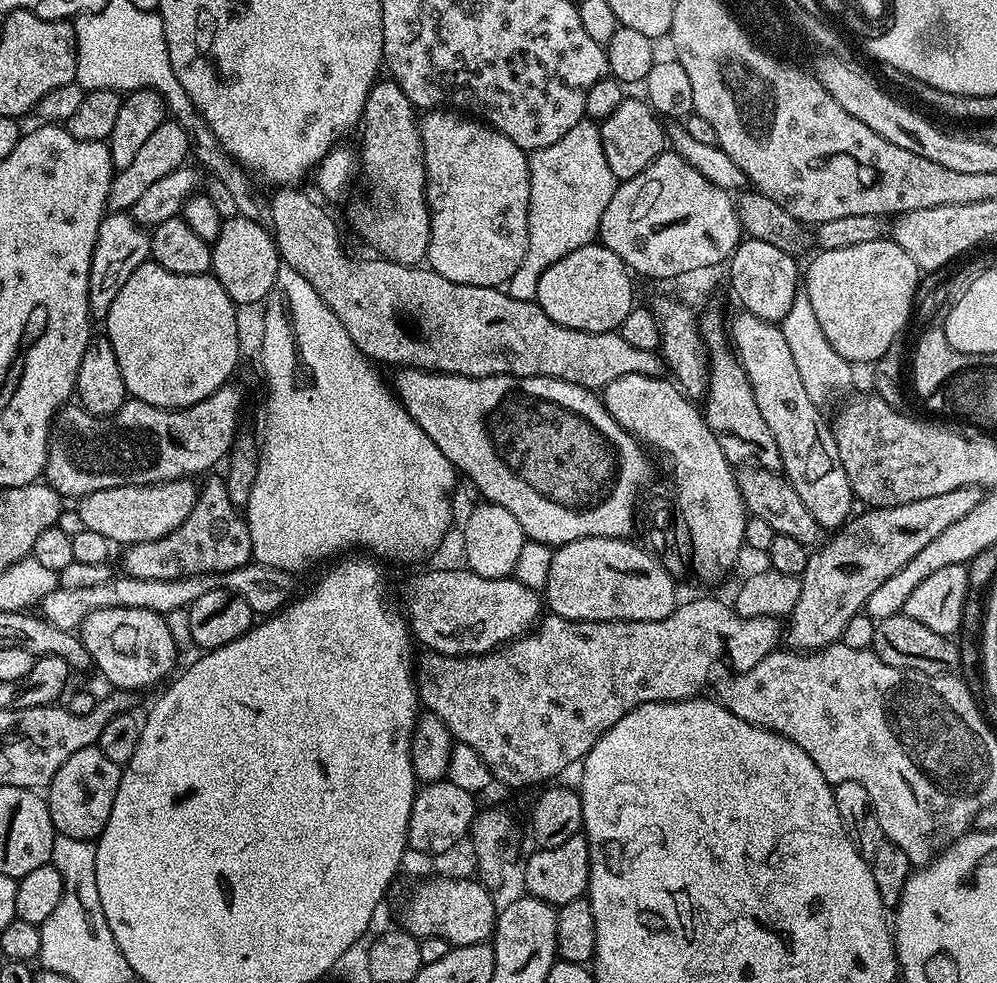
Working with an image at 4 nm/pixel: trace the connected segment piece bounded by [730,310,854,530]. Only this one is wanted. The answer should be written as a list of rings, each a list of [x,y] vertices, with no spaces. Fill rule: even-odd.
[[[743,310],[730,320],[730,343],[748,376],[754,402],[778,442],[782,472],[794,486],[798,498],[806,502],[806,510],[814,514],[821,529],[836,530],[853,515],[854,497],[846,466],[838,454],[836,434],[831,423],[824,421],[821,405],[806,394],[797,364],[790,354],[783,330],[771,320],[763,320]]]

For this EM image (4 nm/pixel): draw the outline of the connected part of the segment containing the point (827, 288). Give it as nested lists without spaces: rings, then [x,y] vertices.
[[[891,238],[862,242],[862,246],[846,246],[842,250],[820,250],[803,273],[802,288],[808,293],[815,317],[826,334],[830,345],[852,366],[871,365],[882,358],[890,346],[901,338],[900,331],[908,324],[912,300],[917,299],[916,285],[920,283],[921,270]]]

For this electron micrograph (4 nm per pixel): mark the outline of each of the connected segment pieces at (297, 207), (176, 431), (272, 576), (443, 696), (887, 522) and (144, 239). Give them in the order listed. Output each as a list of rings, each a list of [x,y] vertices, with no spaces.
[[[280,186],[275,189],[272,196],[272,224],[270,231],[276,241],[276,248],[280,252],[280,259],[283,263],[290,265],[314,290],[318,290],[318,298],[338,314],[338,322],[346,326],[346,334],[358,346],[358,350],[369,360],[380,364],[396,364],[397,369],[420,368],[423,372],[445,372],[451,376],[549,376],[555,380],[565,380],[571,384],[577,384],[589,390],[603,390],[614,378],[622,378],[622,374],[642,374],[643,376],[664,376],[666,365],[663,355],[659,351],[638,350],[638,346],[630,346],[626,338],[620,336],[619,331],[614,332],[583,332],[582,330],[570,330],[561,324],[555,324],[548,315],[543,312],[539,304],[531,300],[519,300],[510,298],[507,291],[500,288],[483,288],[482,286],[466,286],[450,282],[450,278],[442,278],[442,274],[432,271],[427,266],[413,266],[410,264],[395,264],[392,260],[375,258],[376,260],[355,260],[348,256],[346,249],[340,245],[340,236],[336,233],[336,224],[332,216],[323,208],[325,205],[319,199],[311,200],[301,189],[296,186]]]
[[[235,383],[223,384],[214,394],[189,408],[159,408],[131,398],[112,416],[95,416],[72,402],[60,409],[54,431],[48,445],[48,461],[43,479],[62,498],[89,496],[98,490],[110,490],[131,484],[161,484],[171,480],[199,477],[199,472],[208,472],[216,463],[229,455],[235,443],[240,424],[240,407],[244,400],[235,388]]]
[[[255,562],[246,563],[238,570],[178,578],[177,580],[146,580],[120,574],[102,586],[86,586],[86,590],[66,590],[56,587],[40,600],[38,612],[45,620],[49,620],[63,632],[71,632],[79,629],[88,617],[102,608],[137,608],[167,614],[179,608],[188,609],[195,600],[202,598],[202,594],[210,594],[210,590],[224,588],[247,602],[253,613],[267,618],[279,612],[293,599],[292,580],[294,580],[293,573]]]
[[[704,596],[701,600],[688,600],[677,603],[676,608],[666,618],[661,620],[607,620],[606,622],[590,622],[589,620],[567,620],[561,616],[551,614],[545,615],[533,627],[531,632],[525,632],[518,639],[510,644],[502,644],[495,652],[485,652],[483,656],[441,656],[440,653],[429,651],[428,656],[419,657],[414,668],[414,675],[420,693],[420,703],[427,711],[433,712],[451,730],[453,737],[459,743],[466,746],[474,746],[486,762],[486,766],[491,770],[493,777],[497,781],[509,784],[512,788],[532,788],[535,784],[539,786],[547,785],[555,776],[560,776],[571,764],[579,765],[583,761],[584,755],[630,710],[642,706],[646,702],[662,702],[663,700],[690,700],[701,695],[700,692],[713,679],[712,664],[720,664],[725,660],[729,664],[733,673],[745,672],[762,658],[769,656],[771,652],[777,651],[778,643],[782,640],[782,624],[775,616],[763,616],[762,618],[746,618],[736,612],[731,603],[723,604],[720,600],[711,600]]]
[[[959,488],[946,494],[934,494],[934,498],[918,498],[918,502],[906,502],[893,508],[868,508],[861,516],[853,515],[833,535],[837,535],[833,540],[821,543],[809,555],[804,575],[800,577],[798,602],[786,620],[787,647],[797,652],[814,652],[828,644],[837,643],[843,637],[846,622],[857,616],[870,594],[874,594],[874,590],[878,590],[878,586],[882,586],[882,582],[890,578],[890,574],[902,570],[902,566],[906,566],[906,562],[910,562],[910,558],[914,558],[914,554],[918,554],[922,546],[934,542],[934,538],[938,538],[938,534],[942,534],[946,526],[954,526],[958,518],[966,518],[966,514],[970,514],[970,510],[974,510],[974,506],[978,506],[981,499],[981,489]]]
[[[108,212],[103,222],[98,226],[98,238],[94,242],[94,254],[90,262],[90,286],[88,287],[88,308],[91,310],[93,317],[103,318],[108,315],[110,302],[122,290],[122,285],[134,270],[138,270],[140,264],[149,259],[152,251],[152,238],[149,229],[143,224],[136,223],[136,219],[128,212]]]

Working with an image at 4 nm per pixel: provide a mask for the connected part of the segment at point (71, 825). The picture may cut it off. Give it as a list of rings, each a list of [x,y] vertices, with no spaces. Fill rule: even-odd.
[[[98,746],[83,748],[78,750],[78,754],[70,754],[70,758],[66,758],[62,765],[62,770],[54,774],[46,789],[50,818],[57,833],[90,841],[99,838],[118,794],[121,771],[121,765],[110,762],[110,758],[106,758],[106,754],[102,754]]]

